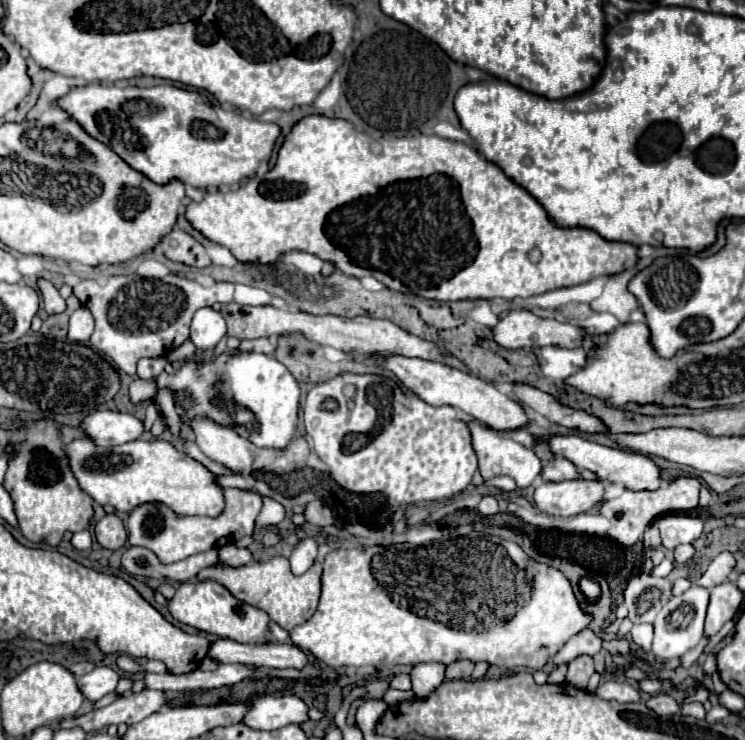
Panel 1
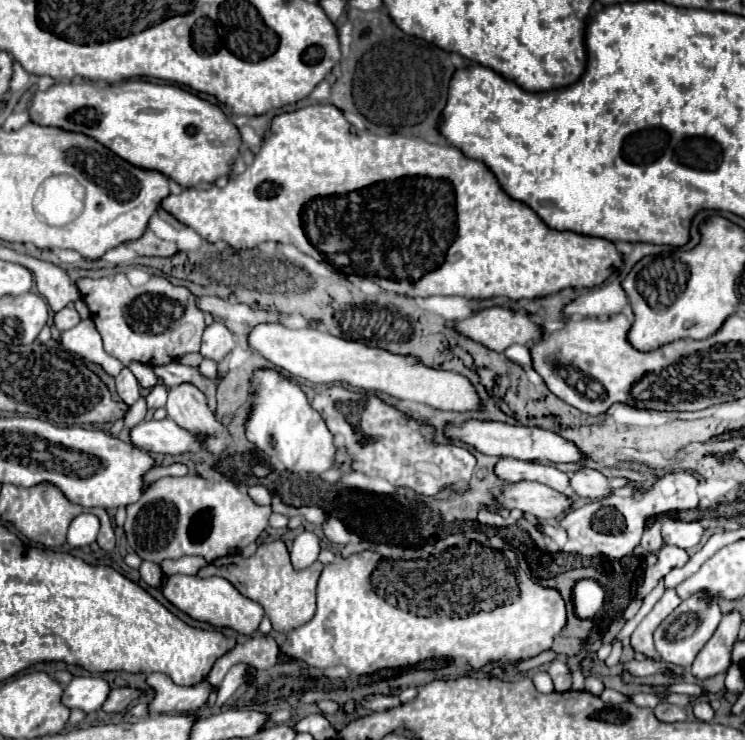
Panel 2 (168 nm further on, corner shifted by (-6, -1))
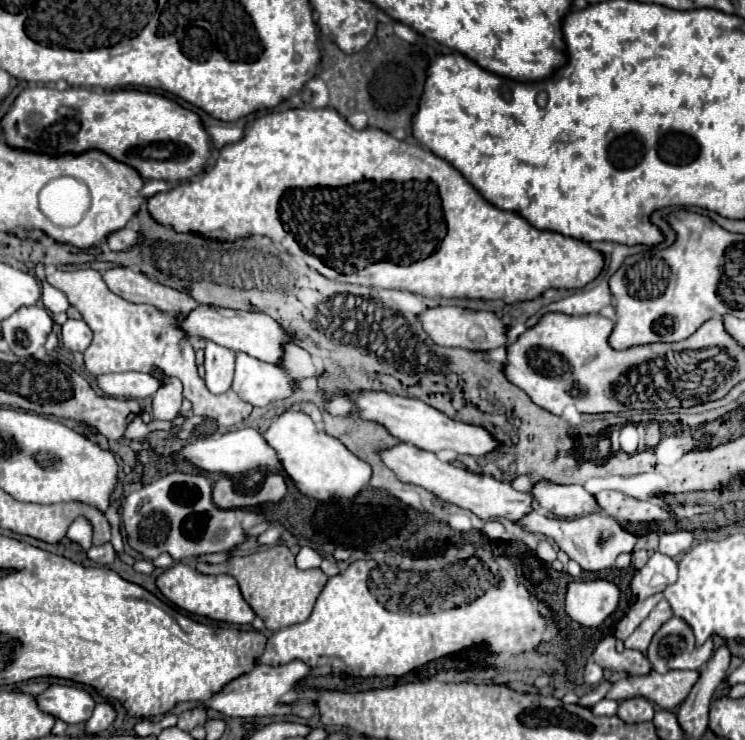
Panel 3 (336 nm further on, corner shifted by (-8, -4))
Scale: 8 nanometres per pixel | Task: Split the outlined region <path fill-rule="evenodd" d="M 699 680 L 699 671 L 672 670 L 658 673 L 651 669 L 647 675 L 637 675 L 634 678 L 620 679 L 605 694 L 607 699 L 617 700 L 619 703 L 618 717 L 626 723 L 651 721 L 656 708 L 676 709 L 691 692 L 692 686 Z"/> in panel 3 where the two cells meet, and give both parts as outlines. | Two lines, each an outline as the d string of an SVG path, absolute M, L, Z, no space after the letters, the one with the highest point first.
M651 669L647 675L620 679L605 694L607 699L627 700L644 697L659 709L676 709L691 692L692 686L699 680L699 671L672 670L658 673Z
M644 697L629 698L619 702L618 717L626 723L637 723L651 721L653 719L656 706Z

